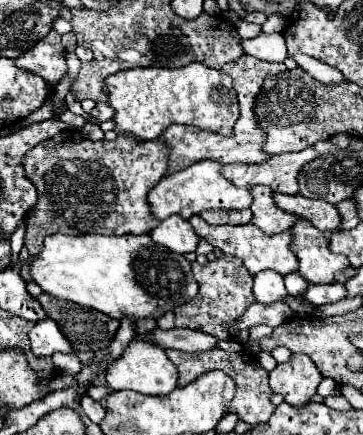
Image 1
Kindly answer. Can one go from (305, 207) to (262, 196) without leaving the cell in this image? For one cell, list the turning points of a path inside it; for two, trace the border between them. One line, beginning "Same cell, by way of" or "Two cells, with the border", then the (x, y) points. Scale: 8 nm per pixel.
Two cells, with the border (274, 193), (273, 200), (277, 203), (277, 206), (280, 206), (283, 210), (292, 212), (293, 214), (297, 214), (297, 216), (300, 216), (300, 219)

